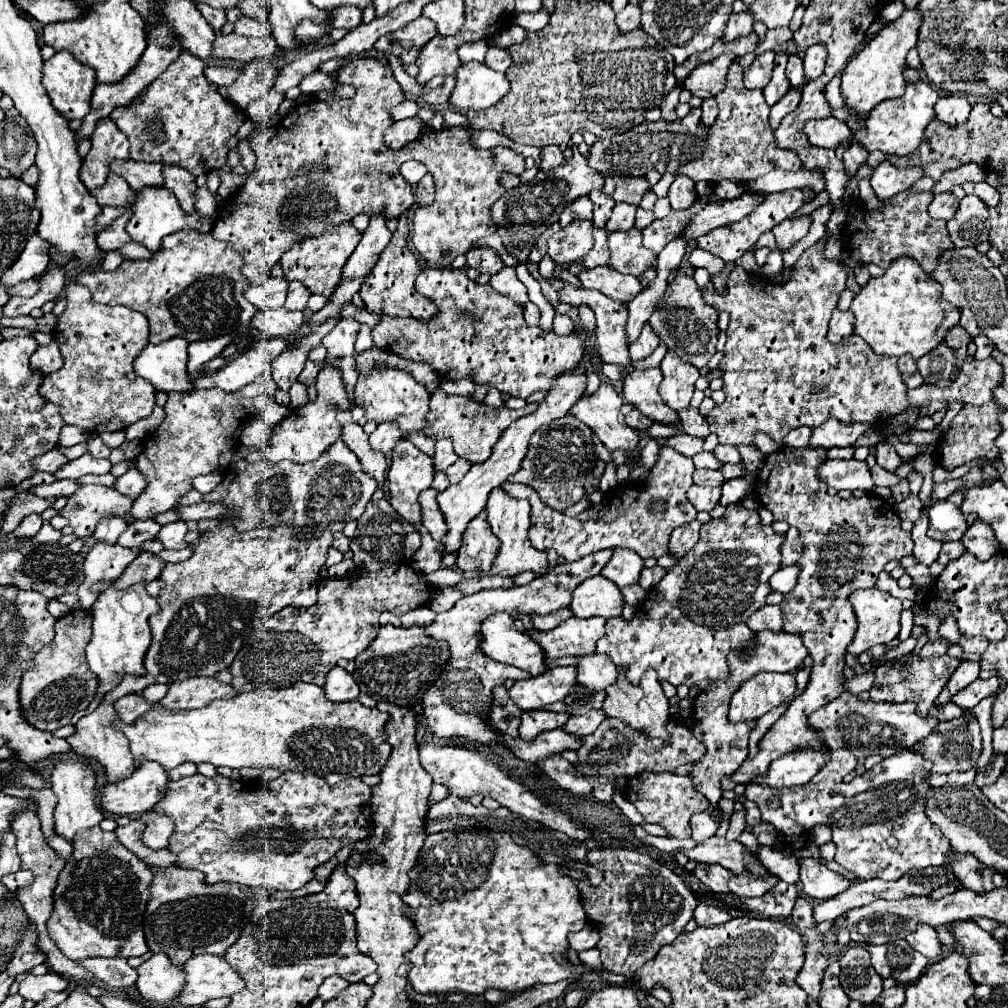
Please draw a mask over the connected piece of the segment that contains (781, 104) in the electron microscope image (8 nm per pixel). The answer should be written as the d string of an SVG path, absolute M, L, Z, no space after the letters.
M790 89L790 91L772 107L772 111L770 111L770 127L772 127L772 131L778 129L780 121L782 121L788 113L792 113L792 111L798 107L798 103L800 103L800 91Z

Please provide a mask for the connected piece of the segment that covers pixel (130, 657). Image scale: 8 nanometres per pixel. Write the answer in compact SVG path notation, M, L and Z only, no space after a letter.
M138 583L126 591L116 591L114 587L108 587L92 605L94 633L90 643L86 645L86 657L88 657L90 669L98 675L100 699L110 689L114 689L124 675L146 675L144 655L152 641L152 631L148 625L148 615L152 611L158 611L158 603L156 603L156 597L150 597L144 591L144 583Z

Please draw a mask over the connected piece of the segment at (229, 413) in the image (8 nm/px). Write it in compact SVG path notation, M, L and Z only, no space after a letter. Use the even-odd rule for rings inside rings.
M272 375L260 377L256 383L226 393L222 389L192 389L186 393L170 393L164 405L164 421L144 439L144 451L136 459L136 469L148 479L146 489L134 499L130 515L134 519L152 519L158 513L174 509L178 499L192 489L192 479L218 469L218 455L240 443L244 425L254 419L254 397L260 389L276 391Z

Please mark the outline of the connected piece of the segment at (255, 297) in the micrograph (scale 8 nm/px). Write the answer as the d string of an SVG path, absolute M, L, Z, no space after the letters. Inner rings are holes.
M270 277L266 283L258 287L250 287L246 291L246 299L256 307L256 309L276 309L282 307L286 301L288 293L288 281L284 277Z

